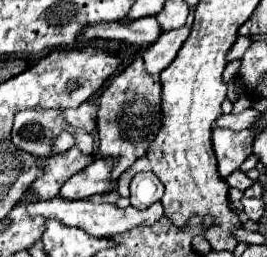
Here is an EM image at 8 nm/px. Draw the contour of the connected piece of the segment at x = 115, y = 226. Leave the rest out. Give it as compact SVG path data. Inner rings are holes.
M55 196L55 198L49 198L45 202L29 202L25 204L27 208L27 214L29 216L43 216L43 218L53 218L53 220L59 220L63 222L65 226L77 226L81 230L85 230L87 234L91 236L97 236L97 238L103 238L103 236L115 236L119 232L125 232L129 228L135 228L139 224L153 224L157 222L161 216L163 216L163 206L161 202L155 202L151 204L147 210L137 210L133 206L129 208L119 208L115 204L95 204L91 200L69 200L69 198L61 198L61 196Z

